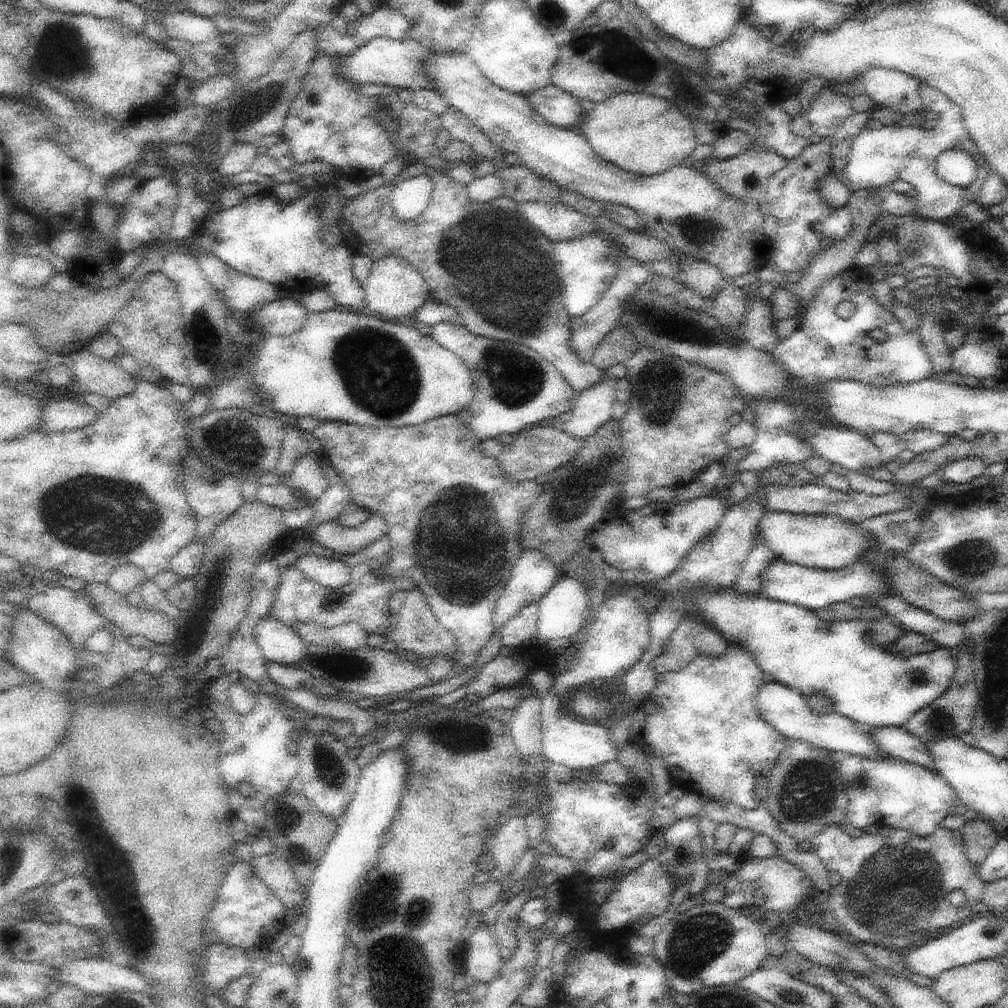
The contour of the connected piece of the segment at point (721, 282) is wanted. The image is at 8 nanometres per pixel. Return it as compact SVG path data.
M681 255L678 268L684 272L683 279L688 287L704 298L716 298L718 292L728 284L722 272L709 262Z

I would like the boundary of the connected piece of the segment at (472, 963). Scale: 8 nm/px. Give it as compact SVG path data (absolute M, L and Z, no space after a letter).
M493 925L488 927L475 926L473 935L466 945L465 956L462 958L463 971L475 982L494 982L500 974L502 960L498 942L494 938Z

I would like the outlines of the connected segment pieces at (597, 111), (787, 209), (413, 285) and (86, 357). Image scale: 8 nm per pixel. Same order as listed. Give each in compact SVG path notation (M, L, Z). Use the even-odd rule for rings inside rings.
M632 92L616 94L586 111L579 131L605 161L644 176L680 166L698 143L689 115L670 99Z
M821 138L817 144L811 144L798 158L788 161L780 172L777 172L768 183L766 199L770 212L779 222L776 237L773 239L772 259L785 274L787 272L805 272L812 266L816 257L823 254L830 242L816 230L816 224L822 224L837 209L832 208L820 198L818 182L832 172L833 159L830 151L835 143L834 138Z
M394 255L376 261L368 280L364 283L364 290L368 311L391 321L398 321L402 316L416 313L430 297L428 284L420 271L408 260Z
M88 347L69 354L78 393L106 396L111 402L132 394L137 380L116 358L98 358Z

